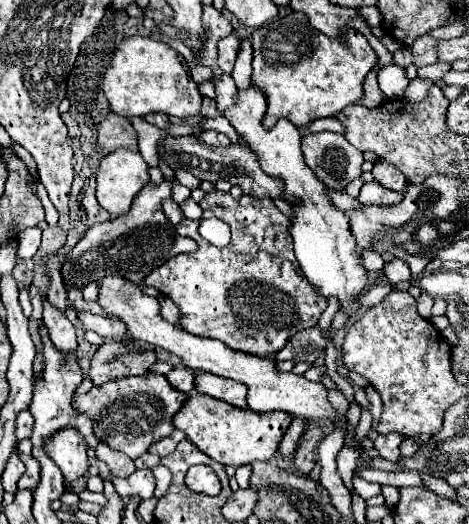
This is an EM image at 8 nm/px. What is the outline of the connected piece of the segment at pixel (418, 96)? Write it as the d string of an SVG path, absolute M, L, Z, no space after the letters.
M414 78L408 88L404 90L404 98L406 100L412 100L412 102L420 102L424 100L424 96L428 96L428 90L432 88L434 84L430 80L420 80L420 78Z

